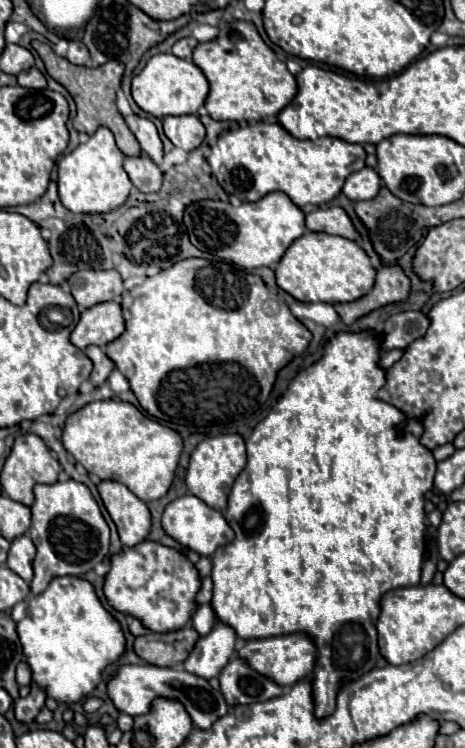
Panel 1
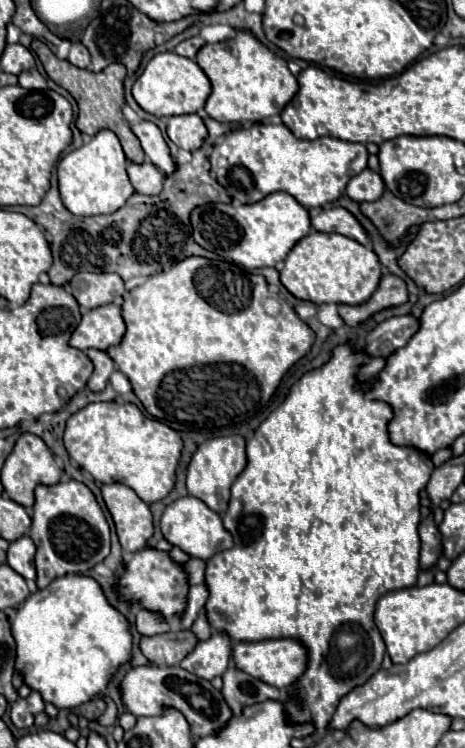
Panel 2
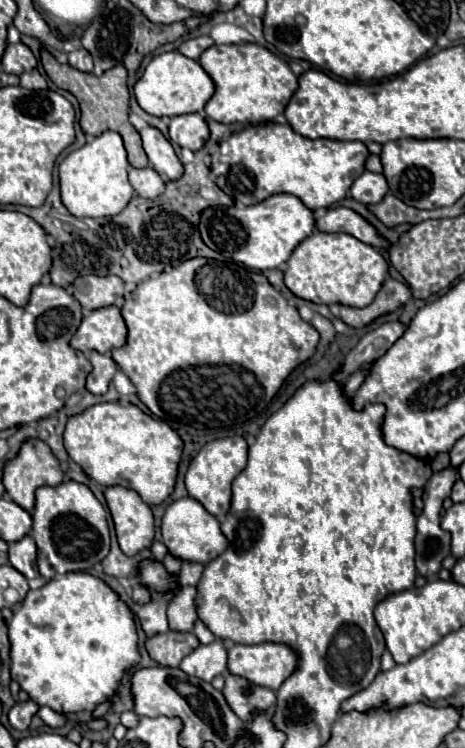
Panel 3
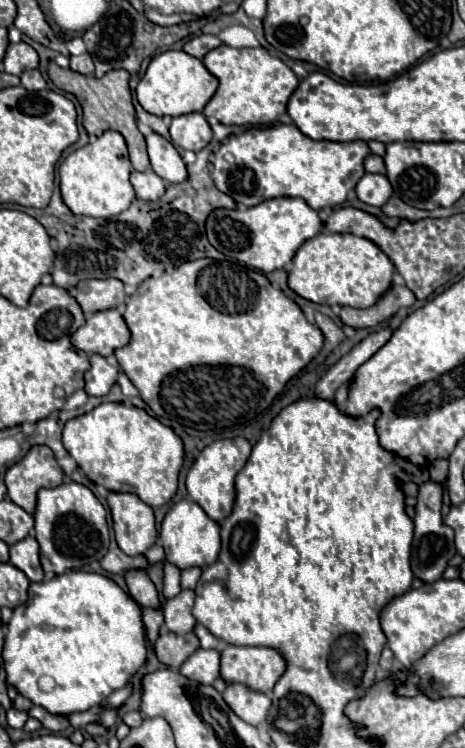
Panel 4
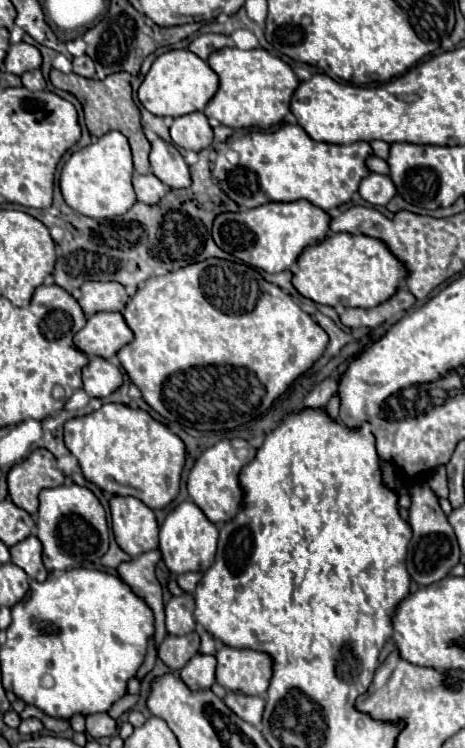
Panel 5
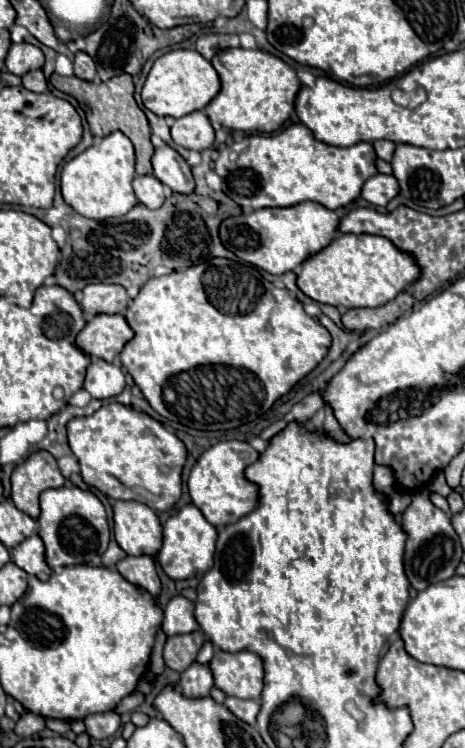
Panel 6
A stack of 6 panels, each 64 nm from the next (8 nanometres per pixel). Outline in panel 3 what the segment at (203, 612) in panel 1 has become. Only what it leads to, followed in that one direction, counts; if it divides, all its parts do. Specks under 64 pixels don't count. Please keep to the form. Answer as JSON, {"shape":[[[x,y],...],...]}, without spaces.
{"shape":[[[198,620],[196,624],[194,624],[194,634],[198,636],[198,640],[200,640],[200,644],[210,644],[210,642],[214,642],[216,640],[216,636]]]}

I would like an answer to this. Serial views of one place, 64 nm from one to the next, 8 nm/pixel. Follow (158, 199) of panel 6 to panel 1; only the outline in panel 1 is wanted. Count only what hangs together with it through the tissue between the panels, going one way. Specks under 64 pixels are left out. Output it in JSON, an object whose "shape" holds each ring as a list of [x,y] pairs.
{"shape":[[[138,156],[138,158],[126,158],[124,160],[124,170],[128,172],[132,184],[140,192],[158,192],[162,186],[162,172],[160,168],[148,158],[148,156]]]}

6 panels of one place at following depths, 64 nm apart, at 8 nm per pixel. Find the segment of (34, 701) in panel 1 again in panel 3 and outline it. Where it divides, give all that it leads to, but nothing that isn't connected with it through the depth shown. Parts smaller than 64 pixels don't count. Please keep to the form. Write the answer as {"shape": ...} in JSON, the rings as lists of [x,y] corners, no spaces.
{"shape":[[[28,700],[28,702],[16,702],[10,712],[8,712],[8,720],[10,720],[10,726],[16,728],[16,730],[26,730],[30,726],[30,720],[28,720],[28,708],[36,708],[38,710],[38,704],[34,700]]]}

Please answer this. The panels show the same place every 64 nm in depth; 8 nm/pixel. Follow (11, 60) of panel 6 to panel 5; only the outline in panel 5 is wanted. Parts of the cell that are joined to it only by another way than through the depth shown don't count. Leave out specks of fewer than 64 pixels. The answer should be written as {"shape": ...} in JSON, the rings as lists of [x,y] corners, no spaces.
{"shape":[[[20,42],[20,44],[12,44],[10,50],[8,50],[8,56],[4,60],[6,64],[6,70],[20,76],[28,70],[34,70],[34,68],[40,68],[42,64],[42,54],[36,46],[30,46],[26,42]]]}

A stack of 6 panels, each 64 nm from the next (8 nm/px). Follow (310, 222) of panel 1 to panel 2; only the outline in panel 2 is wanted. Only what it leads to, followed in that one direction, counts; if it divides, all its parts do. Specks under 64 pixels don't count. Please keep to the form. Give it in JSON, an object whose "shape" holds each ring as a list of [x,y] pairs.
{"shape":[[[342,206],[322,210],[318,216],[312,218],[312,226],[318,232],[336,232],[336,234],[344,234],[348,238],[354,238],[364,246],[370,244],[370,238],[366,234],[366,230],[362,228],[362,224]]]}

